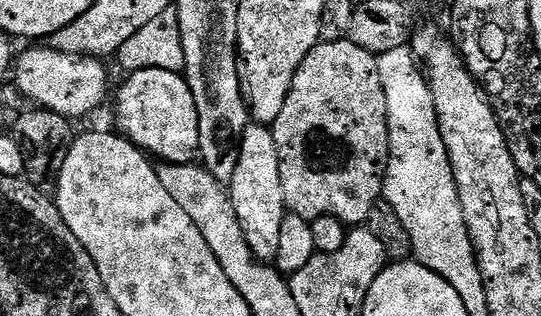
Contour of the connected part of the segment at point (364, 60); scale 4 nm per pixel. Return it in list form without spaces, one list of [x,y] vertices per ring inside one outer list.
[[[321,41],[314,46],[302,59],[298,71],[294,75],[294,83],[290,83],[290,95],[286,95],[286,103],[278,119],[270,126],[274,135],[274,143],[278,147],[278,171],[282,175],[282,195],[284,207],[288,213],[298,215],[302,219],[312,222],[319,217],[333,217],[349,227],[360,227],[365,224],[370,209],[376,201],[381,200],[384,192],[384,172],[388,166],[388,152],[390,151],[390,135],[388,134],[388,120],[386,119],[386,91],[382,91],[382,75],[378,75],[377,54],[362,51],[353,41]]]

